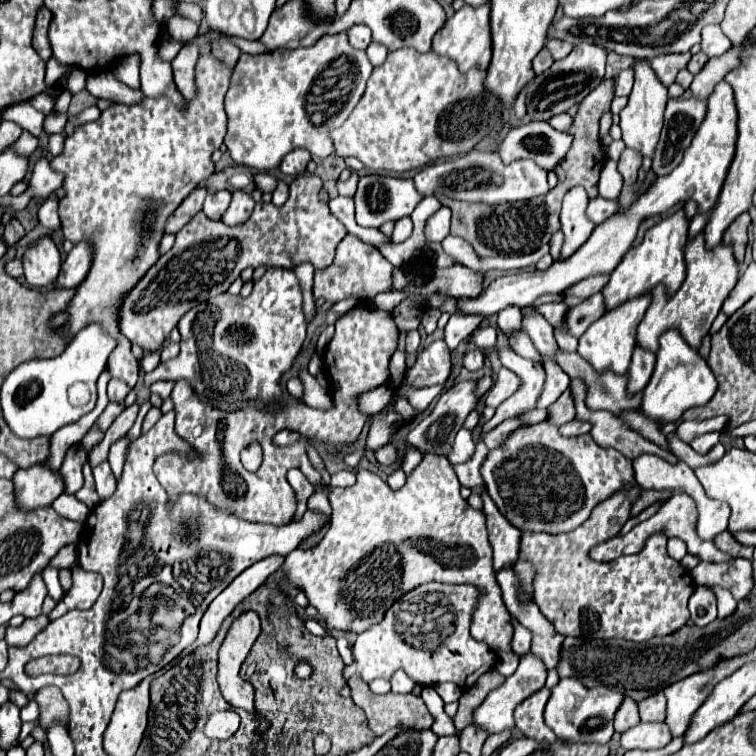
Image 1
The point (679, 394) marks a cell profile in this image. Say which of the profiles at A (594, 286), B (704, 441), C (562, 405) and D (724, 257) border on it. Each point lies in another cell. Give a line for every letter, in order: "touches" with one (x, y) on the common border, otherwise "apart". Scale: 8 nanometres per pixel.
A: apart
B: apart
C: apart
D: touches (682, 337)

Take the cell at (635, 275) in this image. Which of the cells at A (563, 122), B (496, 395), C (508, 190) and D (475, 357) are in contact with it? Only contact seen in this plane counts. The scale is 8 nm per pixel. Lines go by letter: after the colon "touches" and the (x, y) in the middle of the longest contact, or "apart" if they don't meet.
A: apart
B: apart
C: apart
D: apart

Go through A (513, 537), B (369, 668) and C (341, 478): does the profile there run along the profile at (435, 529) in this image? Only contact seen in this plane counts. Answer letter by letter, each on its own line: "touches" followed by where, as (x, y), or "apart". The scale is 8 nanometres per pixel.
A: touches (488, 541)
B: touches (444, 583)
C: touches (346, 487)

